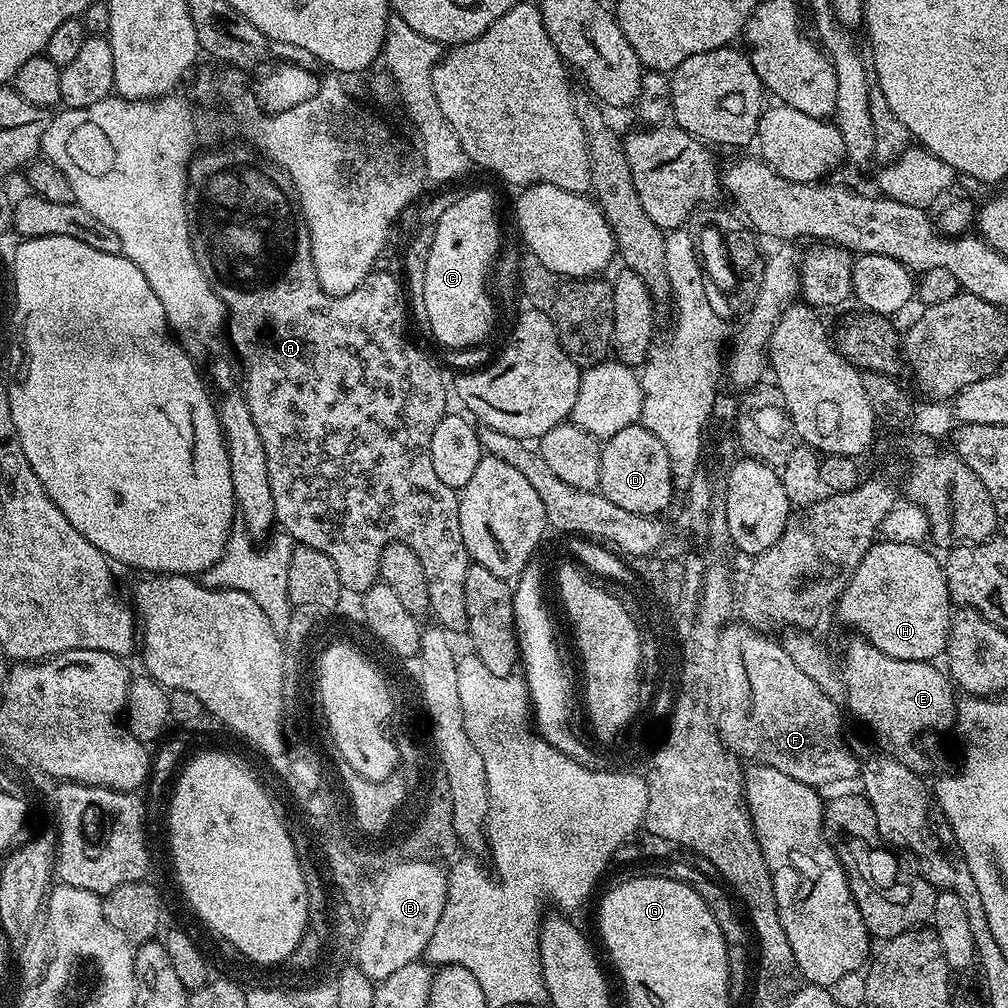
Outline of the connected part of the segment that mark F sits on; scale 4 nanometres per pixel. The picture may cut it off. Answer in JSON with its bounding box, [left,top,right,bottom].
[717,622,860,786]

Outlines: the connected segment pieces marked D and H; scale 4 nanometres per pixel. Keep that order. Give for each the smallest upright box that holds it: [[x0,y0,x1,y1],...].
[[599,422,672,517],[834,539,954,661]]

